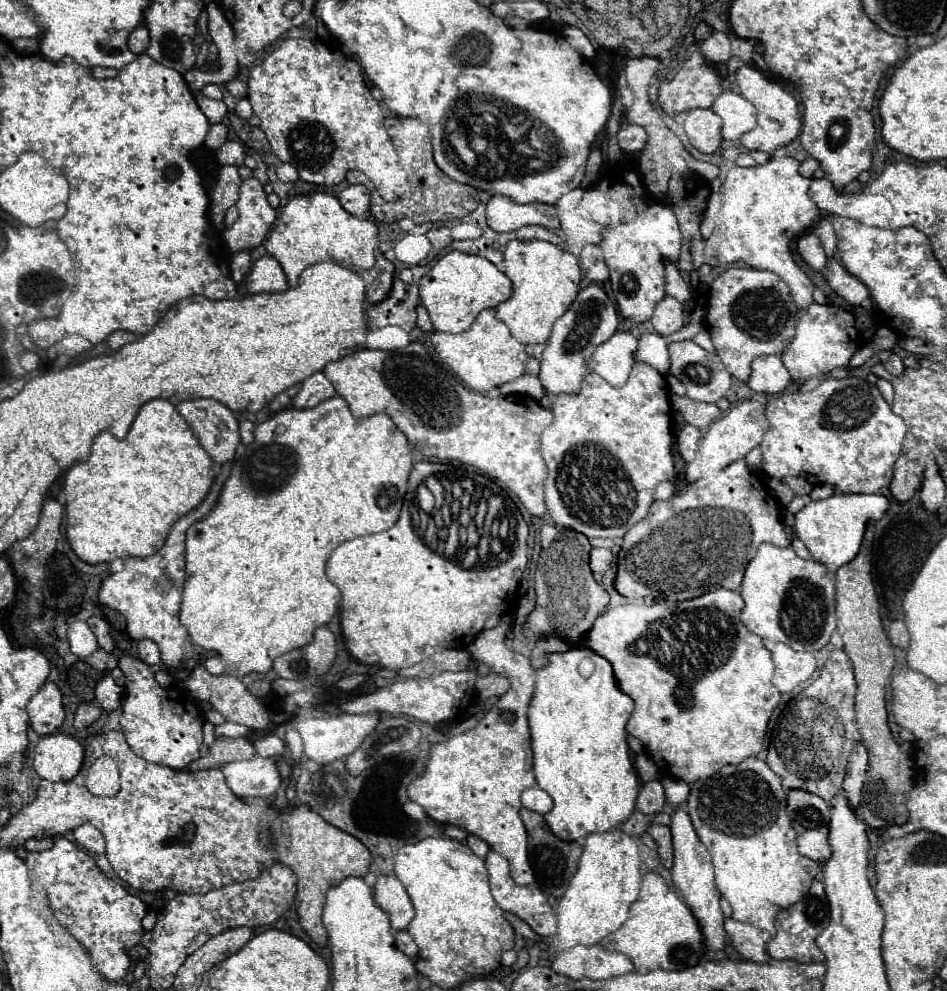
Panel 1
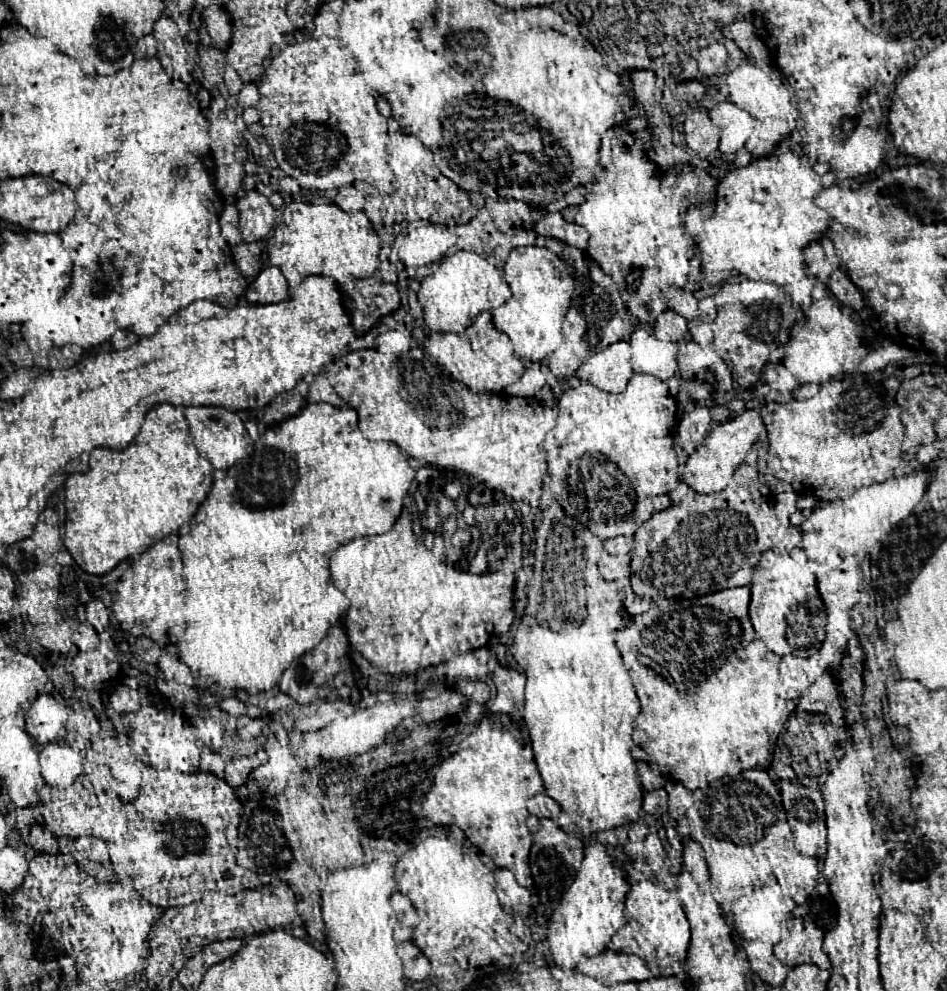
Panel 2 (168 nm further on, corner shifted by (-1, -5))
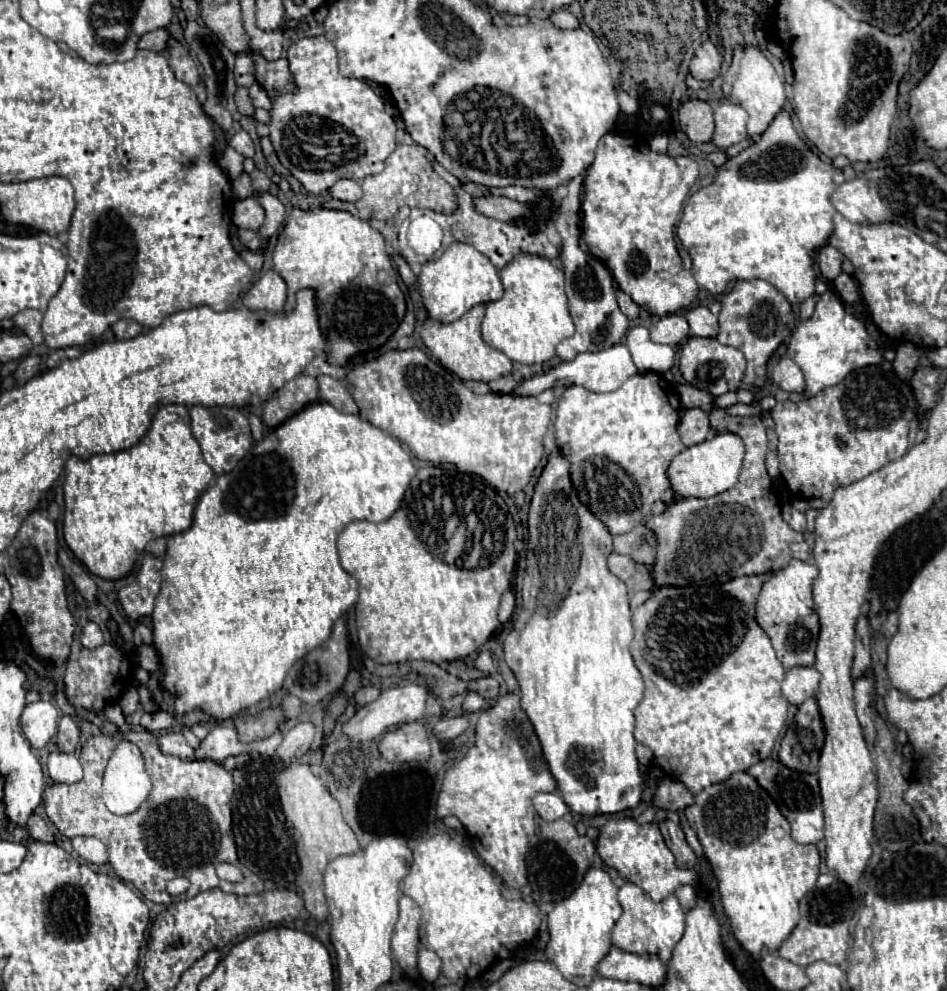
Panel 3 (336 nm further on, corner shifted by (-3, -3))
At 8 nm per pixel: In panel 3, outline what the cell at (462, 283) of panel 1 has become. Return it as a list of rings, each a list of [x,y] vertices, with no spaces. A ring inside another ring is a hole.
[[[453,243],[437,261],[427,261],[423,265],[423,273],[419,275],[419,291],[429,317],[441,323],[453,323],[475,305],[491,303],[503,297],[499,271],[487,257],[483,257],[483,253],[467,243]]]

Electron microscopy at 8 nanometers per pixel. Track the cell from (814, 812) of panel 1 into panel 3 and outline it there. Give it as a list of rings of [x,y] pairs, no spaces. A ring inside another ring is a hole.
[[[777,759],[759,761],[749,769],[749,773],[759,781],[759,785],[769,791],[781,813],[791,823],[791,837],[801,845],[815,845],[823,839],[823,807],[819,797],[819,783],[815,775],[797,773],[781,765]]]

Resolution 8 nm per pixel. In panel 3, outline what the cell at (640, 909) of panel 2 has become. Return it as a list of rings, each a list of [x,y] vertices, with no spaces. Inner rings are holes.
[[[625,883],[619,889],[619,903],[623,907],[623,915],[615,923],[611,943],[621,951],[651,953],[657,955],[663,963],[669,963],[673,947],[677,945],[685,931],[685,911],[679,905],[679,899],[675,895],[669,895],[667,899],[655,903],[641,887],[637,887],[635,883]]]

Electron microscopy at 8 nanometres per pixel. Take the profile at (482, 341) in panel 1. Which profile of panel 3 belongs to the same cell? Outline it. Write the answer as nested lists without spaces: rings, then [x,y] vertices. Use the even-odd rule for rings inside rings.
[[[477,305],[455,323],[443,325],[441,321],[427,319],[423,323],[421,333],[419,333],[425,347],[439,359],[439,363],[463,381],[485,381],[485,383],[489,383],[489,381],[505,377],[513,371],[513,361],[505,353],[489,347],[483,341],[483,337],[481,337],[483,317],[485,317],[485,305]]]

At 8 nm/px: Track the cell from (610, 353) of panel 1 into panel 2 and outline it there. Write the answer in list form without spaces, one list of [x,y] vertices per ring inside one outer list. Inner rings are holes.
[[[617,341],[597,355],[591,355],[577,369],[577,377],[581,381],[587,381],[609,393],[621,393],[627,387],[631,375],[629,347],[625,341]]]

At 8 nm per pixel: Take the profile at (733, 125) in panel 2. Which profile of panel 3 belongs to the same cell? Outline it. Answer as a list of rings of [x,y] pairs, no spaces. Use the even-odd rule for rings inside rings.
[[[721,103],[715,109],[715,135],[711,143],[725,151],[743,139],[747,139],[747,111],[735,103]]]

